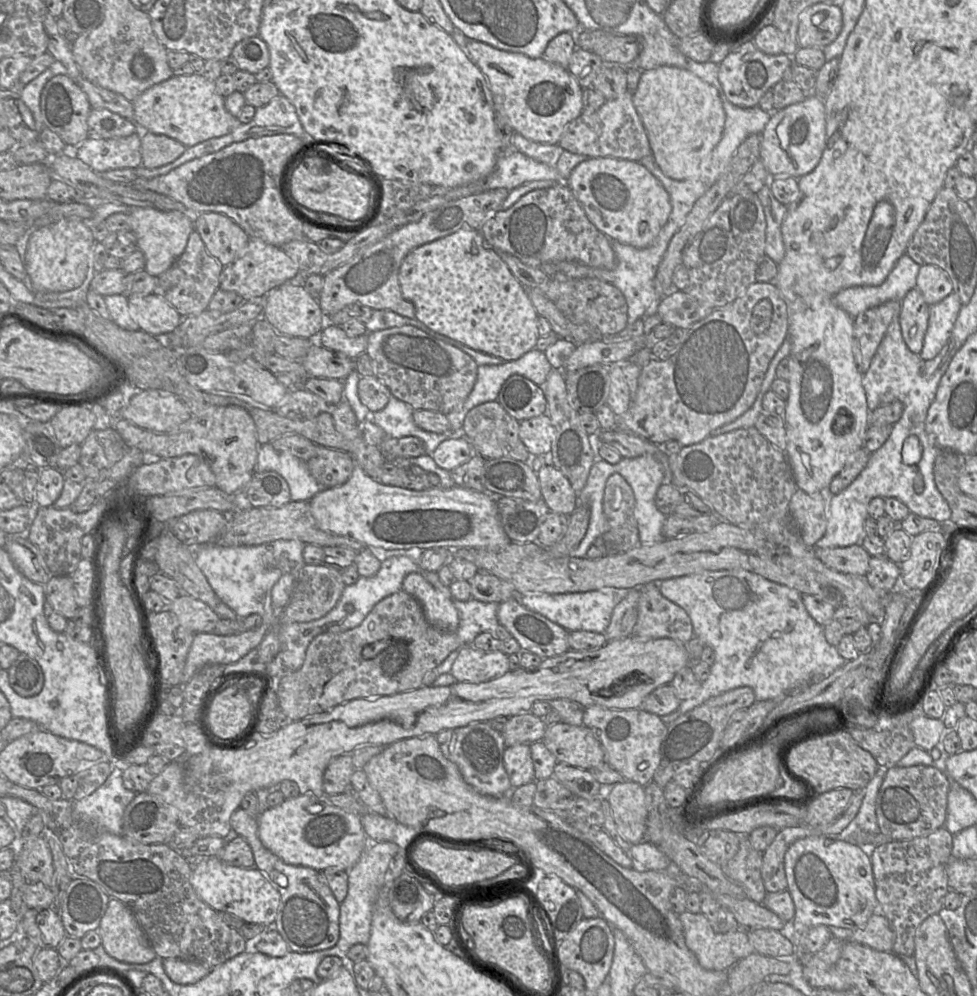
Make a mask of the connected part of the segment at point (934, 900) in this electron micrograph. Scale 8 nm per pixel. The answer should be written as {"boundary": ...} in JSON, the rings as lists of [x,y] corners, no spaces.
{"boundary":[[[941,827],[933,833],[912,840],[891,841],[875,848],[871,858],[875,880],[875,892],[878,900],[878,912],[890,922],[895,933],[893,953],[898,956],[914,956],[915,934],[921,923],[930,915],[938,914],[944,908],[944,898],[949,892],[946,866],[951,857],[953,835]]]}

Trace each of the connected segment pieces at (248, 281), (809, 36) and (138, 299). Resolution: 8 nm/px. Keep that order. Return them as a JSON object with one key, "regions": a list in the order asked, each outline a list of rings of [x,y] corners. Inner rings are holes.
{"regions":[[[[250,238],[241,256],[223,268],[220,288],[239,294],[245,301],[261,300],[271,289],[298,279],[299,271],[298,265],[281,247],[276,247],[259,238]]],[[[815,3],[798,17],[797,40],[802,48],[823,48],[832,43],[842,29],[842,13],[833,3]]],[[[128,295],[130,313],[140,329],[157,338],[174,332],[183,317],[162,297],[149,295]]]]}

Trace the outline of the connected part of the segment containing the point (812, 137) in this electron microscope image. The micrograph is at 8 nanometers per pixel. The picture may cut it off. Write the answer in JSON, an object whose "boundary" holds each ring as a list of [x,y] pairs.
{"boundary":[[[808,94],[800,103],[771,112],[770,120],[760,136],[759,159],[771,177],[799,179],[811,173],[819,164],[826,146],[825,102],[814,94]]]}

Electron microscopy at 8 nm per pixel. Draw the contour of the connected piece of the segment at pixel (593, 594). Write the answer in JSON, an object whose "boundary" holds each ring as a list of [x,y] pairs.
{"boundary":[[[592,590],[563,594],[532,593],[517,596],[519,602],[524,607],[543,615],[550,621],[566,629],[568,632],[592,631],[604,633],[610,623],[612,612],[616,605],[614,593],[607,590]]]}

